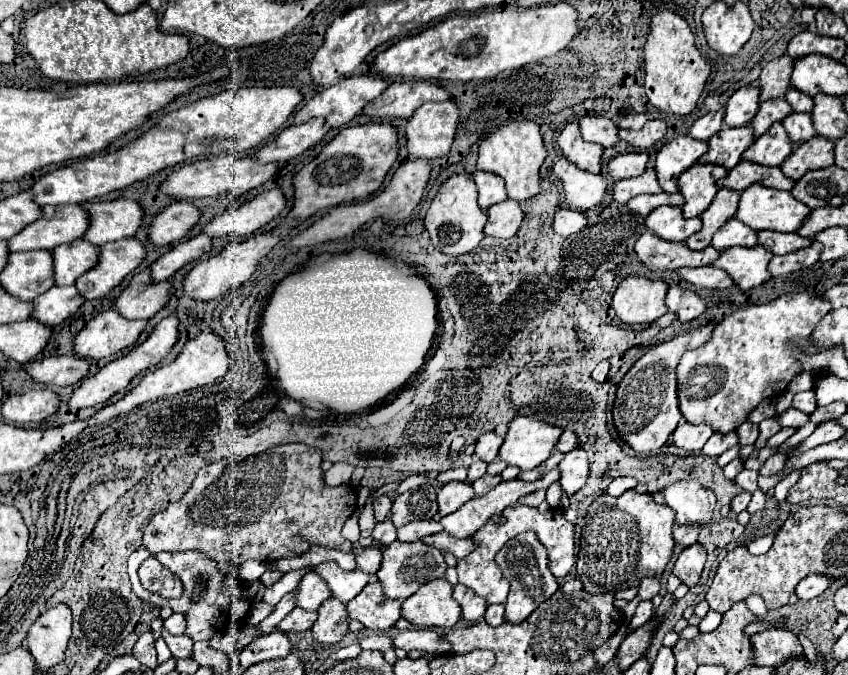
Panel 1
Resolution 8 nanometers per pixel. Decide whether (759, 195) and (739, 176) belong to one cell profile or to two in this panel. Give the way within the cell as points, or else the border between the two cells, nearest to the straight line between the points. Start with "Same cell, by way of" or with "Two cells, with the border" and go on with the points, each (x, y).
Two cells, with the border (741, 192), (753, 184), (761, 184), (761, 186), (776, 188), (782, 191), (791, 191)

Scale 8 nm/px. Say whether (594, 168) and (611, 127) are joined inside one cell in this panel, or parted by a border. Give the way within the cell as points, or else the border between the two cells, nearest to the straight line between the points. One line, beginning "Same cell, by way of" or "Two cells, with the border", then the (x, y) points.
Two cells, with the border (579, 121), (580, 133), (583, 137), (583, 140), (586, 140), (590, 143), (600, 144), (601, 146), (603, 146), (604, 149)

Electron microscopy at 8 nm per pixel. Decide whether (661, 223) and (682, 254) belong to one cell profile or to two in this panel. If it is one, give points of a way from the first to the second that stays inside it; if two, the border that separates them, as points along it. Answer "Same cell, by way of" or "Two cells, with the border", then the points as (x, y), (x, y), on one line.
Two cells, with the border (648, 229), (653, 234), (656, 234), (657, 236), (664, 238), (665, 240), (671, 242), (686, 243)

